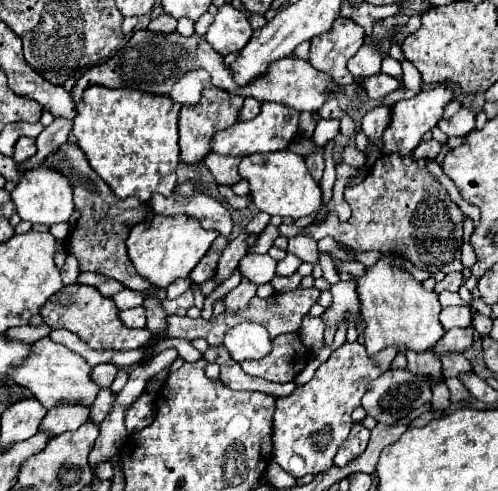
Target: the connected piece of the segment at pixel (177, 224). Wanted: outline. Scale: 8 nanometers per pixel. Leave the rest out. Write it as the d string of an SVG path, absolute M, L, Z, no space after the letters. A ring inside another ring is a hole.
M186 214L154 216L150 222L140 222L132 228L128 238L128 256L140 276L148 278L158 288L168 288L174 280L188 278L192 268L218 236L220 234L216 234L216 230L204 230L196 218Z

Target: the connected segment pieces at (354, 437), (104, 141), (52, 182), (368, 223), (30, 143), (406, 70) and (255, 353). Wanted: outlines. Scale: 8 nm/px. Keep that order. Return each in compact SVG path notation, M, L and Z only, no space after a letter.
M354 424L348 438L342 442L342 446L338 448L336 456L334 456L334 466L346 466L350 464L354 458L358 458L366 446L368 446L368 438L370 438L370 430L366 430L360 424Z
M88 86L82 100L76 104L76 112L72 136L86 154L90 166L118 198L136 196L148 202L156 192L172 196L176 188L176 166L180 162L180 106L160 94Z
M38 166L34 170L28 170L18 186L12 190L12 200L16 204L16 210L22 220L28 222L40 222L46 226L52 226L56 222L68 222L68 218L74 212L74 198L72 198L72 182L64 178L62 172L48 168L48 166Z
M382 154L368 170L368 176L356 184L350 186L344 192L346 202L352 208L352 218L348 222L338 222L336 216L330 216L326 222L311 224L305 228L299 228L294 223L279 226L280 235L292 238L298 234L312 236L319 241L325 236L334 236L338 244L354 248L354 250L378 250L382 254L388 252L400 252L404 258L408 258L416 268L422 268L430 274L436 272L462 272L464 266L460 262L460 246L462 246L462 234L464 234L464 214L462 210L450 200L444 186L430 174L426 160L416 160L412 154L400 156L400 154Z
M20 138L18 142L16 142L16 150L14 150L14 160L16 162L24 162L24 160L28 160L32 154L36 154L36 140L32 140L32 138Z
M402 60L402 74L404 74L404 86L410 88L410 90L420 92L420 88L422 88L420 72L408 60Z
M244 322L230 328L224 336L224 348L230 352L234 362L260 360L270 354L272 340L268 330L256 322Z

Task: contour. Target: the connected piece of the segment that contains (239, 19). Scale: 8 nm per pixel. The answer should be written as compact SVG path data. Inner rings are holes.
M224 4L218 14L214 16L214 22L208 28L208 44L222 56L240 52L252 36L250 22L246 14L236 10L232 4Z

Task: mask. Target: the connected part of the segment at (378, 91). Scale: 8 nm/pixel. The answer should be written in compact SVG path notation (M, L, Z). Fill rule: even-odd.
M374 74L374 76L368 76L368 78L362 78L360 80L360 86L364 88L364 92L368 94L368 98L376 100L376 98L384 98L386 94L394 92L398 86L400 86L402 80L398 78L392 78L388 74Z

